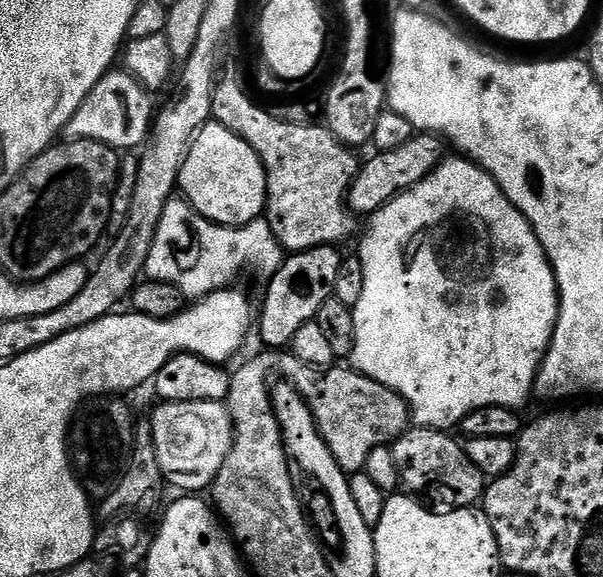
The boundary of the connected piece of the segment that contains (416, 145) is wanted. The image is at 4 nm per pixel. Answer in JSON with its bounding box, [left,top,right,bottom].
[348,132,444,215]

